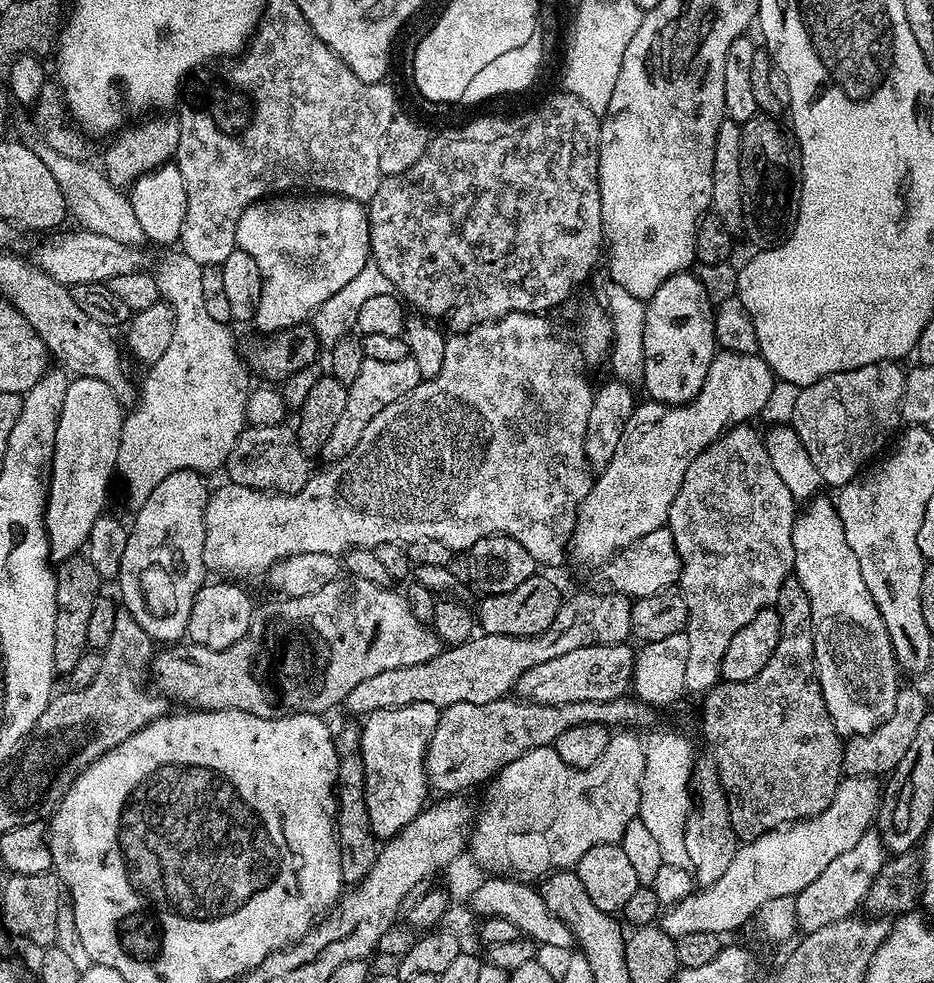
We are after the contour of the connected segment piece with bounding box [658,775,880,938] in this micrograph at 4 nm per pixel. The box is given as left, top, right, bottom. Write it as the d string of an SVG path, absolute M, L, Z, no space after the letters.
M845 775L830 806L826 806L822 814L810 816L806 820L794 820L783 828L775 828L758 838L741 843L729 868L726 869L726 874L722 874L722 878L718 878L718 882L714 882L708 888L693 891L692 895L687 896L682 902L665 907L659 917L658 927L674 938L682 934L699 932L713 932L715 936L723 937L724 932L732 932L735 928L742 927L747 920L749 923L755 917L758 909L768 899L783 896L795 898L802 890L806 890L806 886L810 886L810 882L814 882L814 878L818 878L818 874L822 874L822 870L826 870L826 866L830 866L834 858L846 854L846 850L851 850L858 838L862 838L862 834L869 832L879 810L877 777Z

